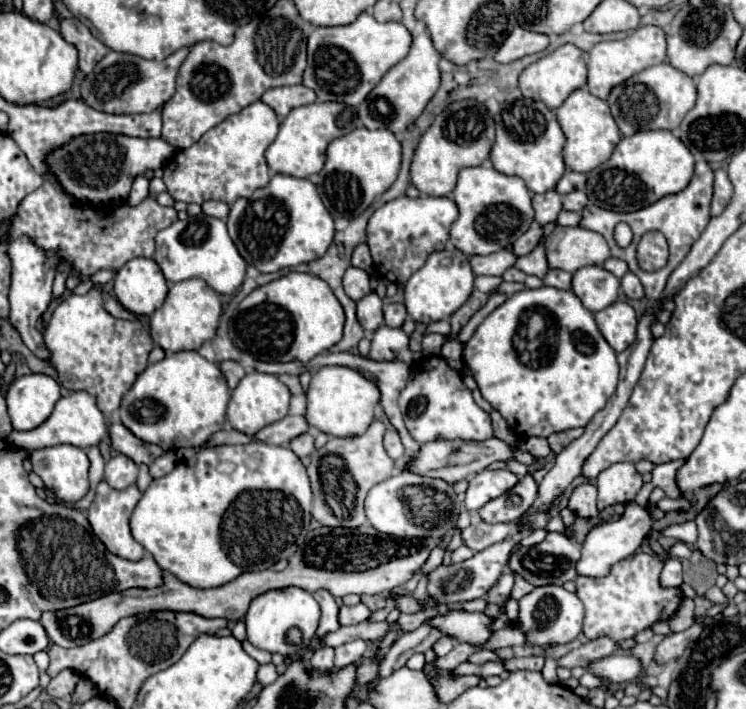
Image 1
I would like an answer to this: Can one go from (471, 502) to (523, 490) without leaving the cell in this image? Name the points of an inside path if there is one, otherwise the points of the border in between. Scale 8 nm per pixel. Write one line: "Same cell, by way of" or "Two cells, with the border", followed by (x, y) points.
Two cells, with the border (477, 514), (486, 503), (496, 499), (496, 497), (500, 497), (506, 491), (510, 491), (518, 483), (519, 478)

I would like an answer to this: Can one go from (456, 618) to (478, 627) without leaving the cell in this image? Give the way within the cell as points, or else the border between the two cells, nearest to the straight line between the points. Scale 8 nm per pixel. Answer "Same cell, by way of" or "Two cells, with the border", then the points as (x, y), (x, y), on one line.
Same cell, by way of (467, 626)

